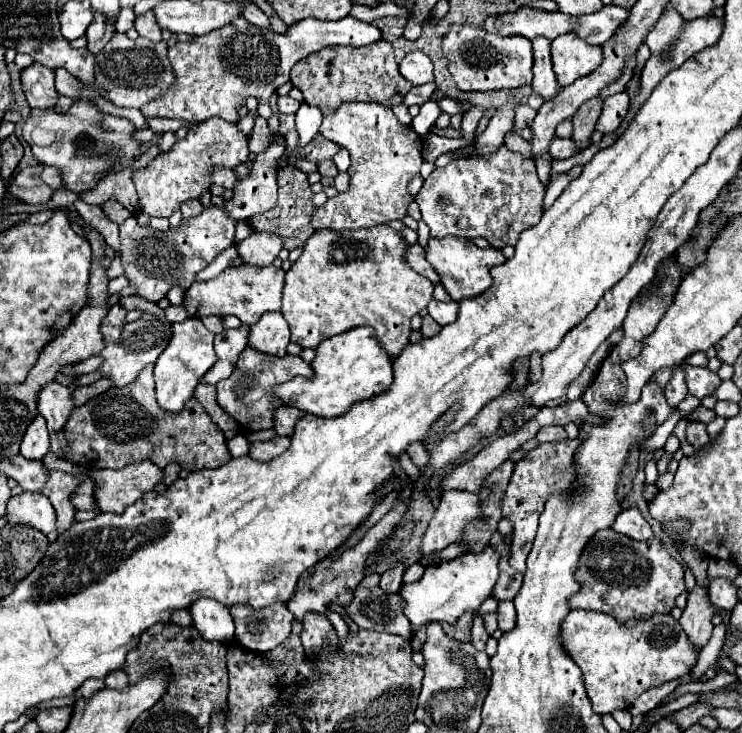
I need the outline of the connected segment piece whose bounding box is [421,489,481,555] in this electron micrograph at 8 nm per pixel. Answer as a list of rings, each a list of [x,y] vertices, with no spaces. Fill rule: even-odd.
[[[445,491],[441,503],[429,521],[429,527],[421,541],[421,553],[429,555],[455,543],[463,533],[463,527],[481,513],[475,493],[467,491]]]

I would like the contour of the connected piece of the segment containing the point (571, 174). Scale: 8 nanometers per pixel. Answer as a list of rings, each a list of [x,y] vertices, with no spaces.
[[[575,165],[575,167],[573,167],[571,171],[567,171],[567,173],[557,173],[557,175],[553,175],[553,177],[551,177],[551,181],[549,181],[547,193],[545,193],[543,207],[545,207],[545,209],[549,209],[549,207],[555,203],[555,199],[561,195],[561,191],[569,185],[569,181],[573,181],[575,177],[579,177],[582,171],[583,165]]]

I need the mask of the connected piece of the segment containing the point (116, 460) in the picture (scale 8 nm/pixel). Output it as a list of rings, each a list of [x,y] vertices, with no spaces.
[[[153,365],[145,367],[133,383],[121,389],[111,387],[77,407],[77,411],[69,415],[63,433],[67,437],[63,457],[89,471],[123,469],[125,465],[143,459],[153,461],[161,469],[169,463],[179,463],[187,471],[197,471],[221,467],[231,459],[221,429],[209,419],[197,399],[189,399],[185,411],[177,411],[177,415],[157,407],[157,401],[153,399]]]

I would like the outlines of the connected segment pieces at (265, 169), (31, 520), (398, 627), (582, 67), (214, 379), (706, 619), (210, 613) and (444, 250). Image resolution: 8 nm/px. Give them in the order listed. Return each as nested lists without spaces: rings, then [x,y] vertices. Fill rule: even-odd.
[[[271,145],[259,153],[251,165],[251,173],[237,181],[233,197],[225,201],[225,213],[239,221],[264,213],[276,206],[278,200],[277,159],[283,155],[283,145]],[[241,209],[241,211],[239,211]]]
[[[23,491],[21,495],[11,497],[7,503],[7,525],[27,525],[47,535],[55,529],[53,505],[43,493]]]
[[[367,575],[357,587],[351,605],[345,607],[349,617],[369,631],[383,631],[411,639],[409,619],[401,615],[401,595],[385,595],[379,589],[379,575]]]
[[[561,35],[551,43],[553,71],[561,87],[571,85],[575,79],[589,75],[595,67],[601,65],[601,47],[589,45],[577,35]]]
[[[241,325],[239,329],[225,329],[223,333],[215,335],[214,349],[218,360],[205,373],[205,379],[201,379],[201,383],[215,385],[233,373],[241,351],[247,347],[247,333],[249,333],[249,327]]]
[[[697,583],[695,589],[687,597],[687,607],[683,609],[683,615],[679,619],[683,631],[687,633],[689,641],[701,649],[713,631],[711,619],[717,613],[715,605],[709,599],[709,587],[703,583]]]
[[[197,599],[193,607],[189,607],[193,617],[193,625],[207,641],[223,641],[229,643],[235,635],[235,625],[229,615],[229,609],[215,599]]]
[[[429,237],[427,247],[425,247],[425,259],[433,265],[433,269],[439,273],[443,287],[447,289],[447,293],[451,295],[453,301],[461,301],[465,297],[477,297],[481,295],[489,283],[491,283],[491,275],[489,269],[493,265],[501,265],[505,261],[503,253],[499,249],[479,249],[475,243],[459,239],[459,237]]]

